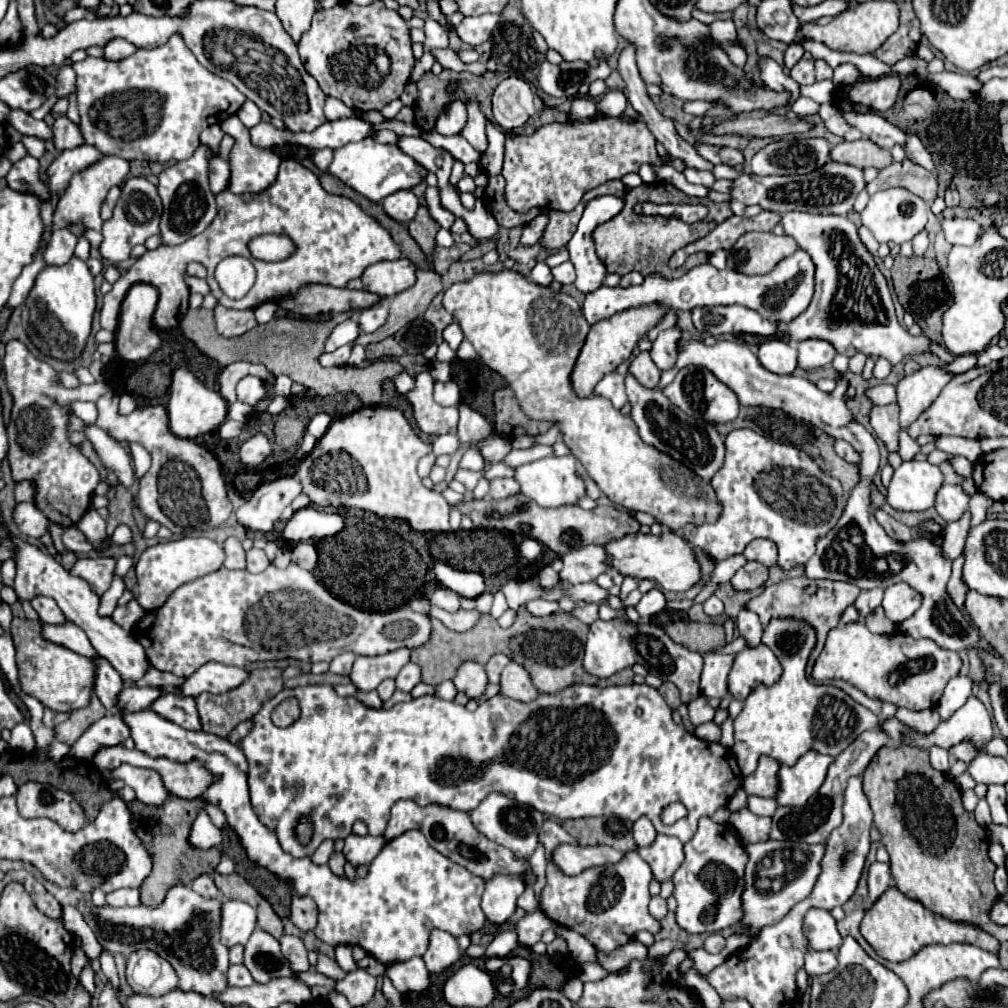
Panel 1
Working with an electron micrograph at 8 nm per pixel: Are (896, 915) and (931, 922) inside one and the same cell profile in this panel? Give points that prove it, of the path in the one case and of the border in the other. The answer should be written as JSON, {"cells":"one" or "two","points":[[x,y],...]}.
{"cells":"one","points":[[927,925]]}

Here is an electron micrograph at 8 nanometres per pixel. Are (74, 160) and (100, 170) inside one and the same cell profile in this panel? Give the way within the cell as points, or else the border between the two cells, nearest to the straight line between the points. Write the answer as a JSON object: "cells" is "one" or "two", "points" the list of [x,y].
{"cells":"two","points":[[57,198],[65,194],[71,177],[75,173],[87,169],[89,165],[93,165],[95,161],[102,159],[104,155]]}

